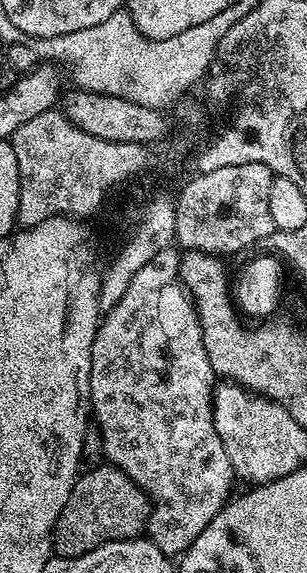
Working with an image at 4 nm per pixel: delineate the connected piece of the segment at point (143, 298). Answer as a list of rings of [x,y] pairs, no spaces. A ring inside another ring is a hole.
[[[170,245],[159,249],[159,253],[155,253],[155,257],[151,257],[151,261],[147,261],[147,265],[143,265],[143,269],[135,273],[135,277],[131,277],[131,285],[127,285],[127,293],[123,293],[121,300],[112,304],[104,312],[91,349],[91,381],[89,382],[91,415],[95,420],[96,430],[100,431],[103,437],[105,459],[112,466],[119,468],[124,475],[131,477],[131,481],[135,481],[135,485],[139,485],[149,496],[151,510],[147,538],[155,545],[159,545],[164,555],[170,557],[184,555],[189,550],[189,546],[201,536],[203,529],[207,529],[207,525],[211,525],[211,521],[225,508],[226,503],[230,502],[234,494],[235,472],[231,465],[231,457],[227,457],[227,449],[223,449],[223,441],[219,441],[219,433],[215,433],[214,390],[215,376],[211,369],[211,361],[207,357],[207,349],[203,345],[203,333],[197,320],[197,308],[193,305],[193,298],[181,283],[181,255],[176,246]]]

